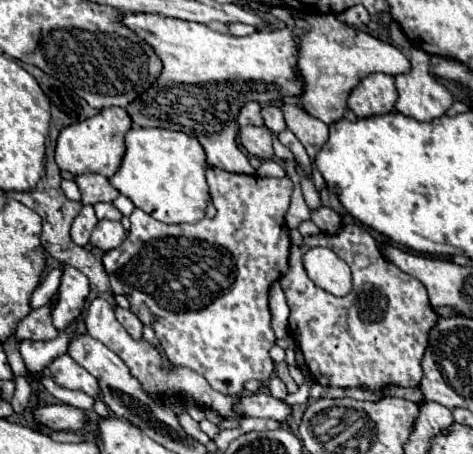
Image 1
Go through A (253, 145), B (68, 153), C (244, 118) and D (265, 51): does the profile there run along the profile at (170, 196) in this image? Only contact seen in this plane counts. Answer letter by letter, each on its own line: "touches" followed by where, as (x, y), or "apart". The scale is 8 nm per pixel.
A: apart
B: touches (123, 152)
C: apart
D: touches (177, 131)

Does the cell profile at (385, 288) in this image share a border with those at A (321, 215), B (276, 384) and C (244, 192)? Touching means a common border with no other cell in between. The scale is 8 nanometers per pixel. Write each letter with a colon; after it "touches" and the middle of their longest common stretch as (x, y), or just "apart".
A: touches (332, 233)
B: apart
C: touches (288, 263)

